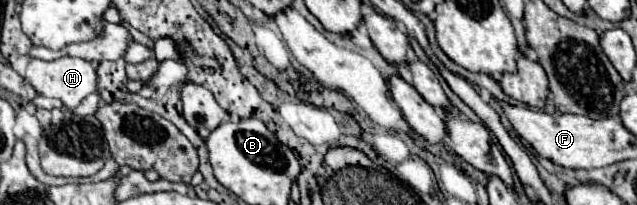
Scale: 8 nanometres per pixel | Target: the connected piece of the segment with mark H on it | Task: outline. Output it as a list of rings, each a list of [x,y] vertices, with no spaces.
[[[32,58],[28,62],[24,78],[42,96],[46,96],[46,98],[58,98],[68,108],[76,108],[88,94],[98,92],[98,74],[96,74],[96,68],[92,66],[92,62],[88,62],[84,58],[58,58],[58,60],[52,60],[52,62]]]

